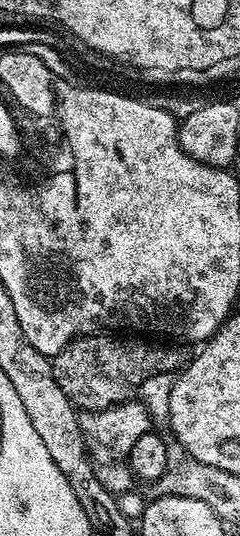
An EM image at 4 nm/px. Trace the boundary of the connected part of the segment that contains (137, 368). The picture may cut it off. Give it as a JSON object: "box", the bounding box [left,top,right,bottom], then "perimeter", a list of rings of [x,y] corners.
{"box":[51,334,190,410],"perimeter":[[[112,334],[82,336],[51,357],[54,378],[62,394],[80,410],[115,409],[131,401],[148,378],[158,374],[176,374],[190,359],[187,347],[171,348],[171,343],[147,344],[144,338],[115,340]]]}

